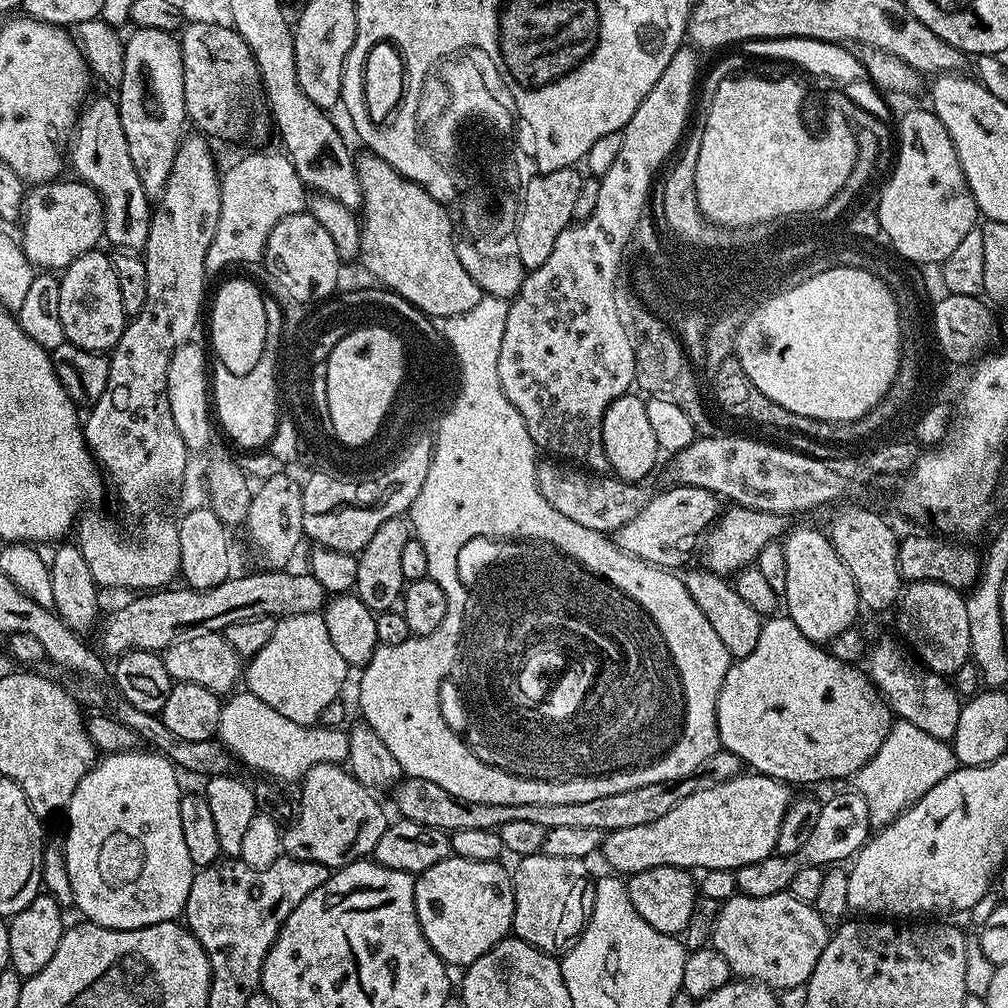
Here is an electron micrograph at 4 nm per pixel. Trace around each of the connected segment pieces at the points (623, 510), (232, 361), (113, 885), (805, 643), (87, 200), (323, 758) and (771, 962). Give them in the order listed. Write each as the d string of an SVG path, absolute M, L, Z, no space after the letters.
M546 460L537 465L536 480L539 482L543 497L560 514L571 521L581 523L586 529L598 530L612 534L620 530L626 522L633 521L648 505L649 492L642 490L635 481L622 480L610 474L598 475L564 465L560 462Z
M228 280L216 292L212 300L212 348L215 359L221 360L233 374L250 374L254 366L258 366L258 358L262 358L263 347L266 346L266 296L256 284L248 280Z
M137 750L105 755L78 782L66 809L68 833L62 847L74 890L72 904L80 907L85 921L103 928L134 930L166 922L168 916L183 915L190 898L194 866L182 838L182 789L176 775L178 769L168 757L156 750Z
M776 614L765 619L760 625L758 646L754 646L754 650L750 650L748 656L741 656L735 662L729 663L728 673L722 682L722 690L718 694L718 702L716 703L716 725L723 751L732 752L740 757L747 767L748 764L752 767L749 769L753 773L773 776L775 780L789 786L820 784L823 780L847 781L855 772L862 770L862 766L866 766L866 762L870 762L870 758L874 758L874 754L878 754L878 750L884 739L888 737L888 732L892 729L893 723L894 713L884 697L881 696L879 689L872 683L868 672L856 664L847 664L846 661L832 655L827 647L806 638L806 634L802 634L802 630L798 630L798 626L794 626L794 622L787 614Z
M71 179L41 184L27 193L22 213L22 243L26 258L37 269L66 269L74 258L93 251L99 245L96 243L101 243L104 235L104 204L95 188L79 179Z
M240 690L225 699L221 705L218 738L237 761L242 760L246 765L266 772L280 780L288 782L301 781L303 775L315 765L343 765L349 756L349 738L345 729L326 728L318 725L300 724L283 717L278 710L271 709L266 702L252 692Z
M791 891L769 896L732 894L728 901L721 903L710 944L726 958L733 977L755 980L773 990L800 990L807 984L814 966L818 966L829 935L829 921L822 918L816 905L802 902Z

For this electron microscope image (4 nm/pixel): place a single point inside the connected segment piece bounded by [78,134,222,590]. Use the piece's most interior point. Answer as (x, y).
(130, 431)

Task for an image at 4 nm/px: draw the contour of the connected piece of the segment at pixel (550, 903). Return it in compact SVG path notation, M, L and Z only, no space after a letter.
M542 850L515 862L516 869L510 872L514 890L512 932L543 952L567 952L586 927L586 901L590 896L587 863L578 858L554 858Z

